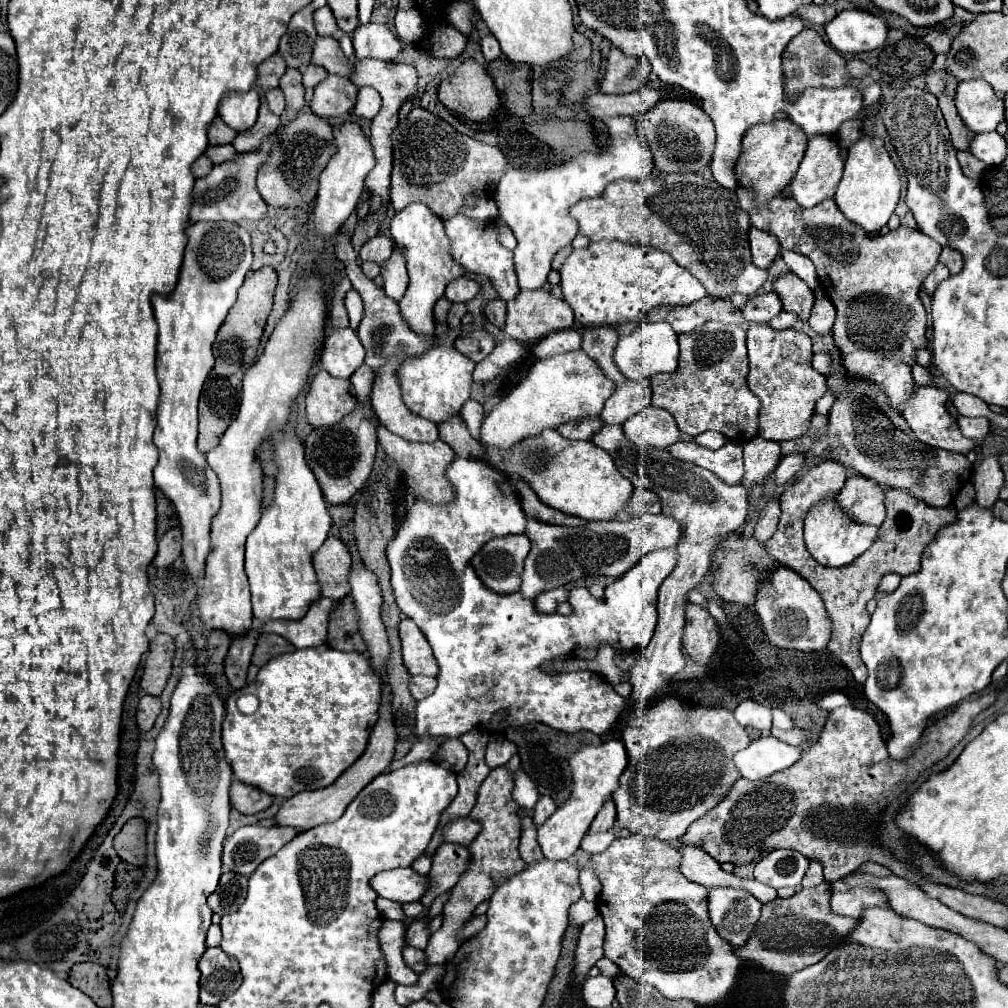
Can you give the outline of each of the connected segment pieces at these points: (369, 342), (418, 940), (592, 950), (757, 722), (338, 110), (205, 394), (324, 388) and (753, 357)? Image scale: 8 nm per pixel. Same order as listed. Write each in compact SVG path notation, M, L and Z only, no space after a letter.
M339 231L339 235L335 235L335 253L337 257L345 263L345 269L347 269L347 277L351 279L353 287L359 291L361 299L363 299L363 305L365 305L365 313L363 313L363 319L359 323L359 329L357 329L357 335L367 351L365 355L365 365L369 365L373 371L377 371L381 365L387 363L387 357L391 357L391 353L395 353L397 345L407 345L407 355L409 357L417 357L421 353L425 353L429 347L431 347L431 341L433 337L419 337L417 333L411 333L411 329L407 329L405 321L399 317L399 305L395 301L391 301L381 287L377 287L373 283L373 279L365 277L359 263L357 263L357 253L353 251L351 243L349 243L349 237L345 233Z
M413 919L409 925L407 925L407 931L405 931L405 941L413 947L419 947L419 949L425 949L427 945L427 939L429 939L429 933L427 933L427 923L423 919Z
M599 915L595 919L587 921L581 927L577 953L575 953L579 983L587 977L587 971L595 965L595 961L601 959L601 955L603 955L603 939L605 939L605 925L603 925L603 919Z
M751 699L741 701L735 707L733 715L735 715L737 723L743 727L753 727L759 731L769 731L769 727L771 727L771 709L761 703L755 703Z
M327 75L317 87L315 95L309 103L309 109L319 117L333 117L343 115L349 109L353 109L357 87L347 81L347 77L339 75Z
M215 375L209 377L203 385L201 399L199 399L199 451L201 453L207 453L219 445L219 439L235 419L237 411L239 411L239 393L229 385L227 379Z
M321 369L307 391L307 419L313 427L335 425L355 407L355 401L349 379L335 379Z
M749 325L749 389L761 399L759 435L771 441L797 439L809 431L817 399L827 391L825 377L811 367L811 339L795 329L775 331L769 325Z

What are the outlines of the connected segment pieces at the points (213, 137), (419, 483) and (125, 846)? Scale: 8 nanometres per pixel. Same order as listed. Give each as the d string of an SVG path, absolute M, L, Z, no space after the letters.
M217 117L209 127L209 145L233 143L235 137L237 137L237 131L233 131L229 125L225 125L221 117Z
M377 423L377 435L379 435L379 443L383 445L385 453L397 461L397 465L401 467L407 485L413 489L415 495L427 499L427 501L451 501L451 489L447 489L447 479L445 479L445 469L449 465L449 461L453 461L455 453L453 449L443 443L441 439L433 441L433 443L409 443L397 435L393 435L391 431L387 431L381 423Z
M139 817L129 819L115 835L113 847L123 861L135 867L145 865L145 821Z

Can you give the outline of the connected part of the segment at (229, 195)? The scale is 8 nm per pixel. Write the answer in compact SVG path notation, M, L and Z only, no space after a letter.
M271 135L271 139L267 139L259 151L253 153L239 153L235 155L235 159L225 161L223 165L215 165L215 169L211 169L211 173L203 179L195 181L195 189L193 189L193 207L191 207L191 221L233 221L239 223L243 219L249 221L259 221L265 217L267 213L267 203L259 197L259 191L255 187L255 177L257 177L257 169L259 165L267 159L267 153L271 149L271 145L277 141L277 135Z

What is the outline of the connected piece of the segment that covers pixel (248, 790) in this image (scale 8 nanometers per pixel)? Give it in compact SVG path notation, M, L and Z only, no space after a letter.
M233 781L229 787L229 797L231 797L231 807L235 807L243 815L253 815L263 809L267 809L273 803L273 797L263 793L257 787L245 785L241 781Z

